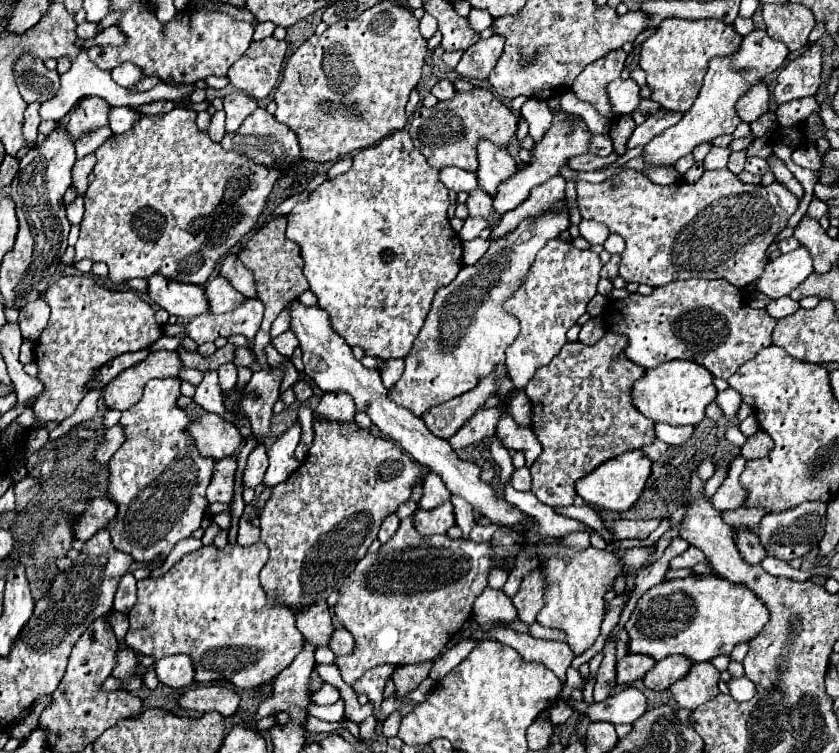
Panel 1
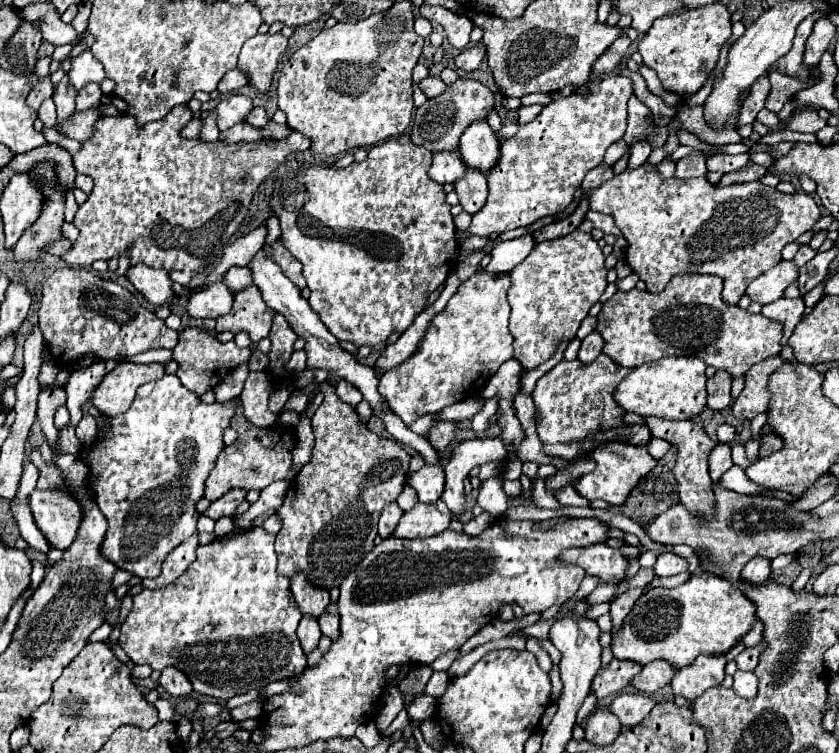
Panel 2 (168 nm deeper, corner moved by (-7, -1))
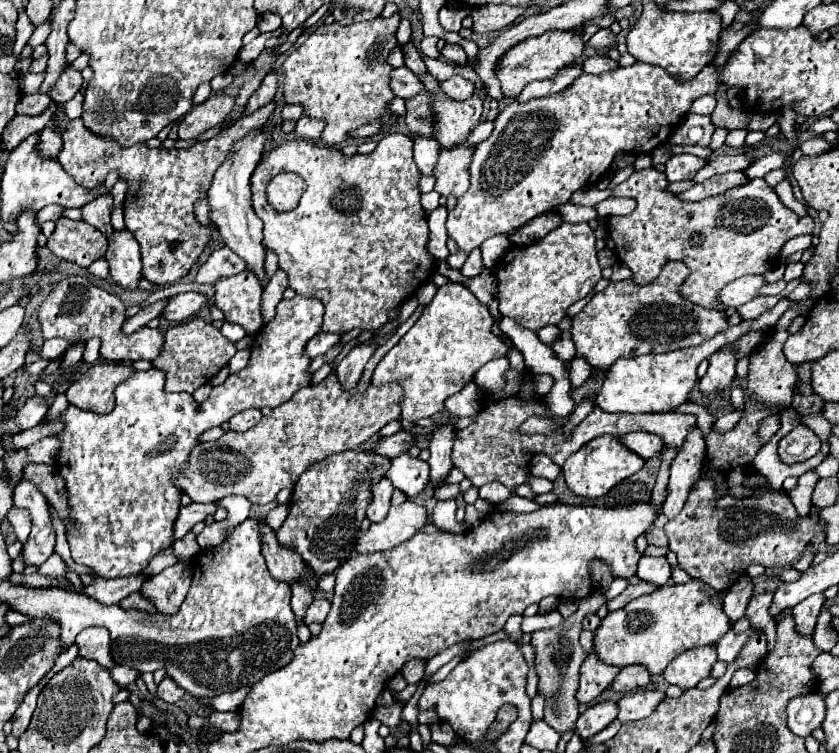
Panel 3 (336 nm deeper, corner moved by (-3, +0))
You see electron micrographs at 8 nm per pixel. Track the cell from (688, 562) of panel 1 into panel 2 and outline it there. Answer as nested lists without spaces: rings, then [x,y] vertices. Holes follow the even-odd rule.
[[[663,552],[659,554],[655,566],[653,566],[653,572],[655,576],[675,576],[675,574],[681,574],[687,570],[687,562],[673,554],[673,552]]]

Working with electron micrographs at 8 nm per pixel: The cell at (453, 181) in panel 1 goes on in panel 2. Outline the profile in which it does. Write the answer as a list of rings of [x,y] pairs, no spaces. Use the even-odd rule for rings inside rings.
[[[445,152],[433,154],[429,178],[433,178],[439,184],[447,184],[459,180],[463,174],[465,174],[465,164],[459,158],[459,154],[445,154]]]

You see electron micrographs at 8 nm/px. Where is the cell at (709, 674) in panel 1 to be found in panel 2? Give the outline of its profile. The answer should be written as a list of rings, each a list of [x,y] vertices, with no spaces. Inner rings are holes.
[[[701,654],[693,664],[675,672],[671,688],[673,694],[685,696],[687,700],[697,700],[705,690],[719,686],[725,678],[725,656]]]

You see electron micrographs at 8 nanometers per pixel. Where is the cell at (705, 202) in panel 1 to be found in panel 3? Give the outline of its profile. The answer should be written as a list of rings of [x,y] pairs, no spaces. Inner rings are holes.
[[[655,167],[635,171],[627,181],[615,185],[611,191],[611,197],[633,197],[637,201],[637,209],[629,215],[621,217],[607,217],[607,231],[611,239],[615,241],[615,251],[619,259],[633,271],[633,281],[637,285],[649,285],[669,261],[683,261],[689,265],[691,275],[689,281],[683,285],[685,297],[689,301],[705,307],[705,309],[719,309],[719,291],[729,285],[731,281],[739,279],[741,275],[755,275],[765,273],[777,265],[779,249],[785,241],[797,235],[811,235],[813,233],[813,219],[811,215],[799,217],[795,211],[785,207],[777,193],[763,181],[763,179],[751,179],[741,187],[733,187],[721,195],[703,199],[703,201],[683,201],[677,193],[667,191],[667,177],[665,173],[657,171]]]

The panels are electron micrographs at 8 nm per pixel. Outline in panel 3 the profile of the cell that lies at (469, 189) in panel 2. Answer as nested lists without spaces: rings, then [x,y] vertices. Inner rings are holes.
[[[459,145],[457,149],[443,149],[437,161],[435,191],[443,197],[463,197],[469,189],[469,165],[473,149],[469,145]]]

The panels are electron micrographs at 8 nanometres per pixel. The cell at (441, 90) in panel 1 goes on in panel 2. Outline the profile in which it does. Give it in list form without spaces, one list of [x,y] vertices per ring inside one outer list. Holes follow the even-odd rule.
[[[427,76],[427,78],[423,78],[423,80],[419,82],[419,88],[423,90],[423,94],[425,94],[427,98],[435,98],[435,96],[439,96],[447,86],[445,86],[445,82],[441,82],[437,76]]]

